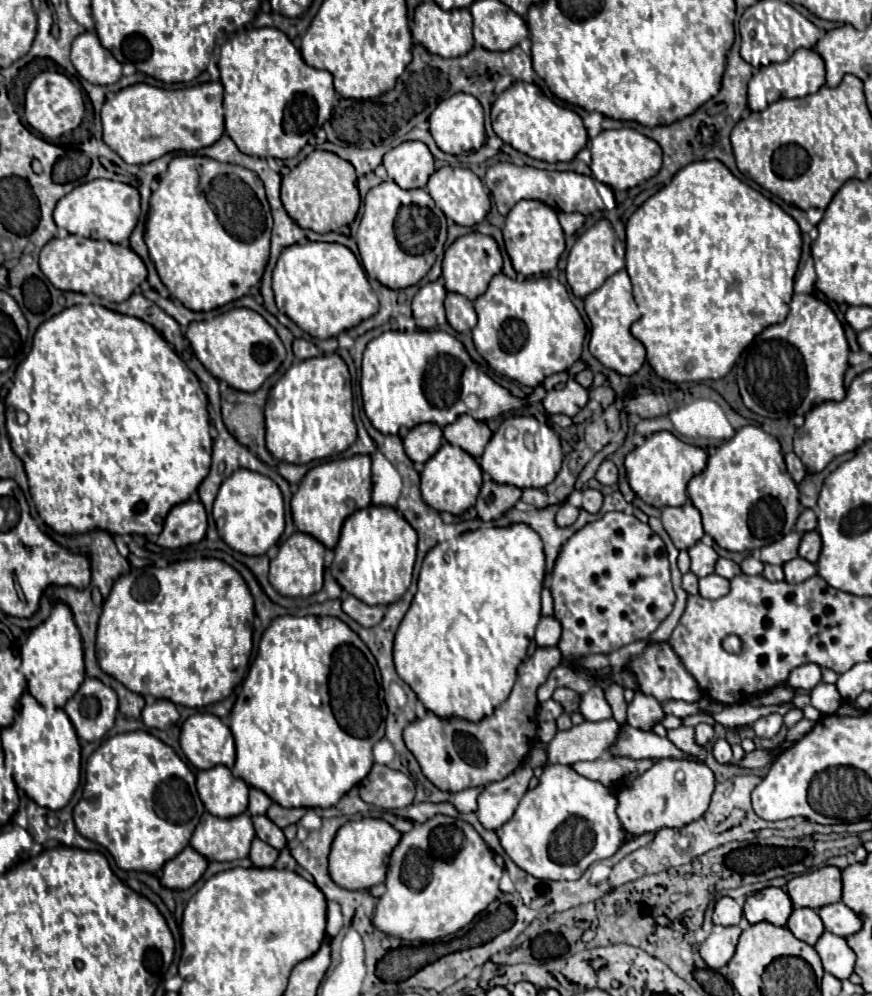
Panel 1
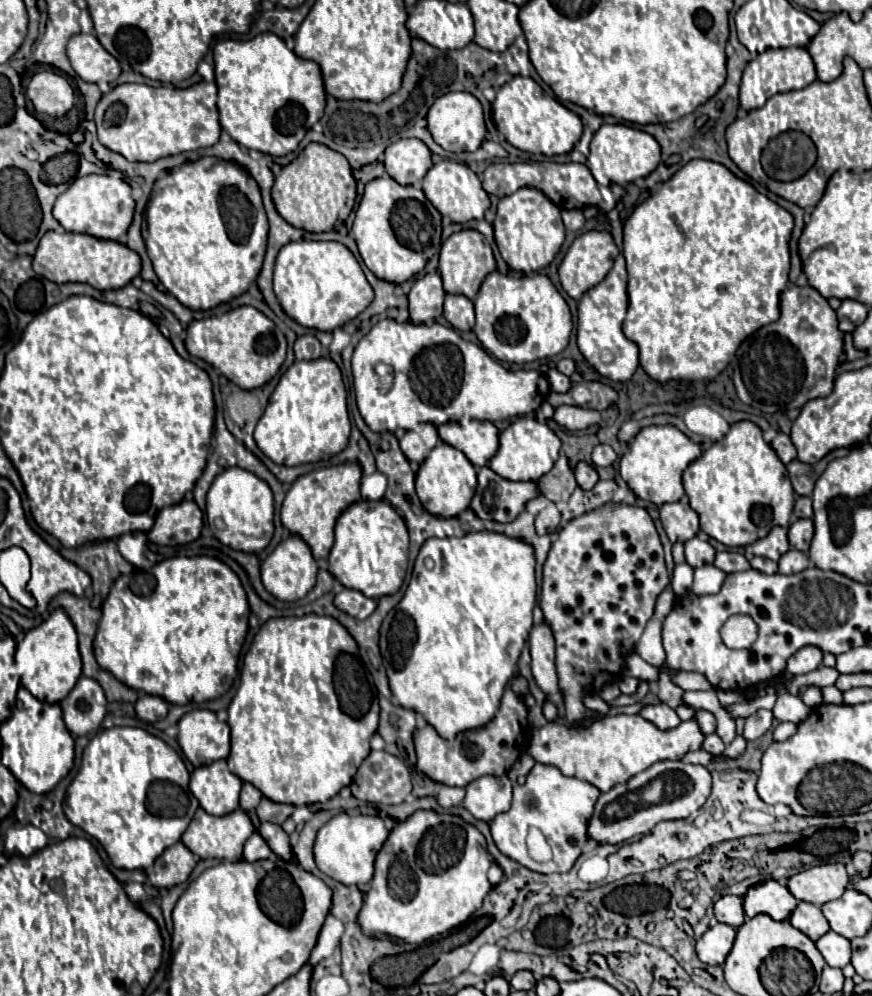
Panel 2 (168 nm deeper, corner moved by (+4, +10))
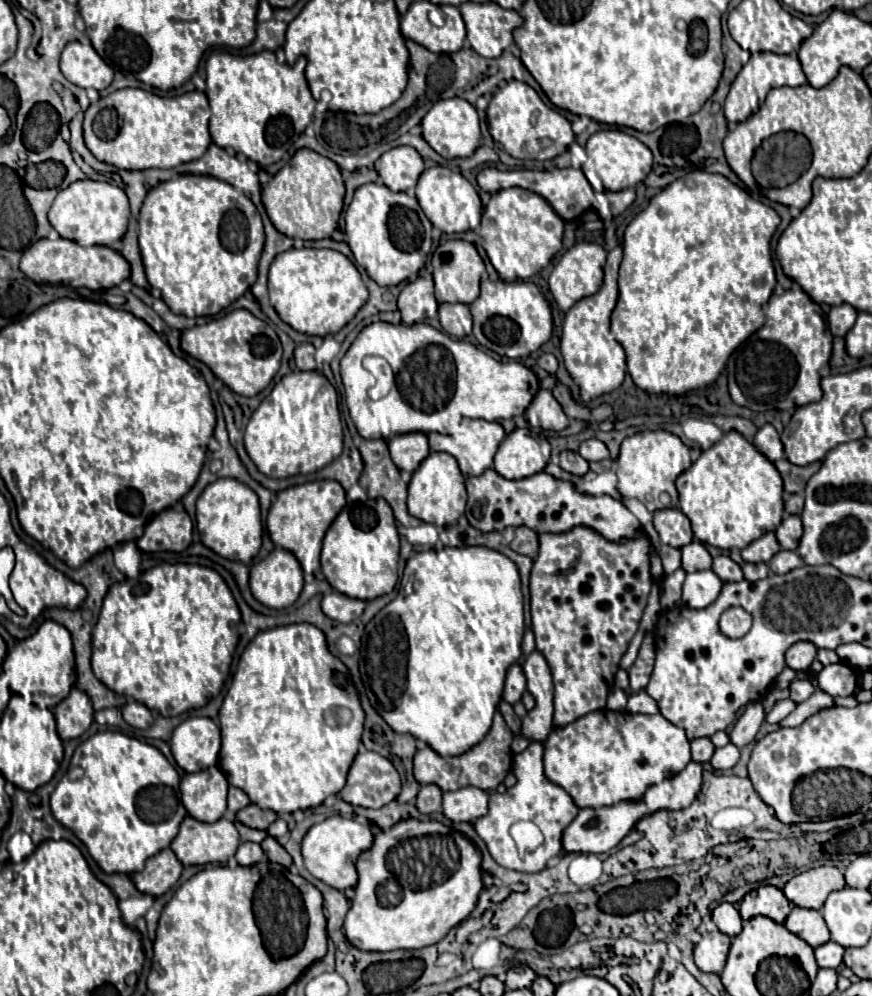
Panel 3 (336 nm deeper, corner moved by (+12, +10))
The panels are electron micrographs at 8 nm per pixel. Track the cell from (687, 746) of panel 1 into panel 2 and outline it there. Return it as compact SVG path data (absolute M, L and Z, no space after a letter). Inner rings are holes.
M658 704L658 706L642 708L642 710L640 710L640 716L642 716L644 720L652 722L654 726L658 726L660 730L672 730L672 728L676 728L676 726L682 722L668 704Z

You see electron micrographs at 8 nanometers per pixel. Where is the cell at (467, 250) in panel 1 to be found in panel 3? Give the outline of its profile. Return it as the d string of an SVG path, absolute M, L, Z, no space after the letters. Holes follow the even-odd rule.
M446 240L440 244L432 256L432 276L436 284L436 300L444 302L462 302L470 304L480 294L480 276L484 274L484 262L476 252L474 244L464 240Z

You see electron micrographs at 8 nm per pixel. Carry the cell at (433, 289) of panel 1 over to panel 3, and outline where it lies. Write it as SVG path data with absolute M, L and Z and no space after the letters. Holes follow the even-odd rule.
M426 276L426 278L416 278L416 280L408 282L398 296L398 310L402 312L402 322L404 324L416 324L416 322L424 322L428 318L434 318L438 314L438 302L434 298L432 278Z

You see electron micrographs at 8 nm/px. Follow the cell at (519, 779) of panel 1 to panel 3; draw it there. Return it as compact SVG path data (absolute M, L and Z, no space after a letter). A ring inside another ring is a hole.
M460 788L456 792L442 794L442 814L452 822L472 822L488 812L488 792L480 792L480 788Z

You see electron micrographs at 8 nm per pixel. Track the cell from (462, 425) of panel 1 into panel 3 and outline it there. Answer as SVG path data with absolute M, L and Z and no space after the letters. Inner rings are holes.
M464 418L460 434L446 436L446 434L438 434L438 432L430 432L428 434L428 444L430 444L432 452L448 452L448 454L452 454L456 458L456 462L458 462L458 466L460 466L464 476L480 476L480 474L484 474L484 470L488 470L492 466L494 454L496 454L500 442L504 440L504 436L506 436L506 432L504 432L500 422Z

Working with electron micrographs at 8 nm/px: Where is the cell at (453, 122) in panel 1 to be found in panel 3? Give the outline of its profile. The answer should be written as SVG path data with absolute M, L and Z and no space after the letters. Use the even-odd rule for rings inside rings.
M462 98L440 100L424 116L422 136L442 158L470 158L476 152L476 148L480 146L480 138L482 138L478 112L470 102L466 102Z

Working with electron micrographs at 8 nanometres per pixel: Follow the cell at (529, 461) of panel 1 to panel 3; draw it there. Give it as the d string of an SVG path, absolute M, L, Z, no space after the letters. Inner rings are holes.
M518 428L500 444L494 456L494 470L508 480L518 480L542 472L548 460L548 440L542 434L536 436L532 430Z

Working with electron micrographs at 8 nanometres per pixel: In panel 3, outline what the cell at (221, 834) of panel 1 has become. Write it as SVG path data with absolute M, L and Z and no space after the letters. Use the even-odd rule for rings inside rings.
M186 816L170 848L184 866L224 866L236 854L238 844L240 838L234 822L220 818L218 822L204 824Z

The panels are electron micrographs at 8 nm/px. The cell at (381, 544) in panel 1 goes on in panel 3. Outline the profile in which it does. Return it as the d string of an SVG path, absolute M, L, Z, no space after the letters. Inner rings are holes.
M374 498L342 508L328 528L322 544L322 572L332 588L358 598L374 600L394 590L398 582L398 550L400 536L390 504L384 498Z

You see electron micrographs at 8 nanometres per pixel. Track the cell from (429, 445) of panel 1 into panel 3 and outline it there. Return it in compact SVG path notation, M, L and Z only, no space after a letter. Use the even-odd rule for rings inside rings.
M410 432L410 434L400 434L396 436L390 444L390 456L392 462L398 466L398 470L406 470L406 472L414 472L420 462L430 454L428 448L428 440L426 434L422 432Z

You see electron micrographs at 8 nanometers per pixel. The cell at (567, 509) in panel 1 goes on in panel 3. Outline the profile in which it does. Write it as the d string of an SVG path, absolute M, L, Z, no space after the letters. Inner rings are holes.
M516 528L514 532L514 540L510 542L510 548L518 554L524 554L528 558L534 558L536 552L538 552L538 536L536 532L532 532L530 528Z

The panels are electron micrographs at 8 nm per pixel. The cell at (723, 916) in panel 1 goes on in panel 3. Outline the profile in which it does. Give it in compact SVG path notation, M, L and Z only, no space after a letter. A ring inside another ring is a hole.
M722 902L714 912L712 912L712 922L718 926L720 932L728 936L738 936L742 932L742 916L736 910L734 904Z

